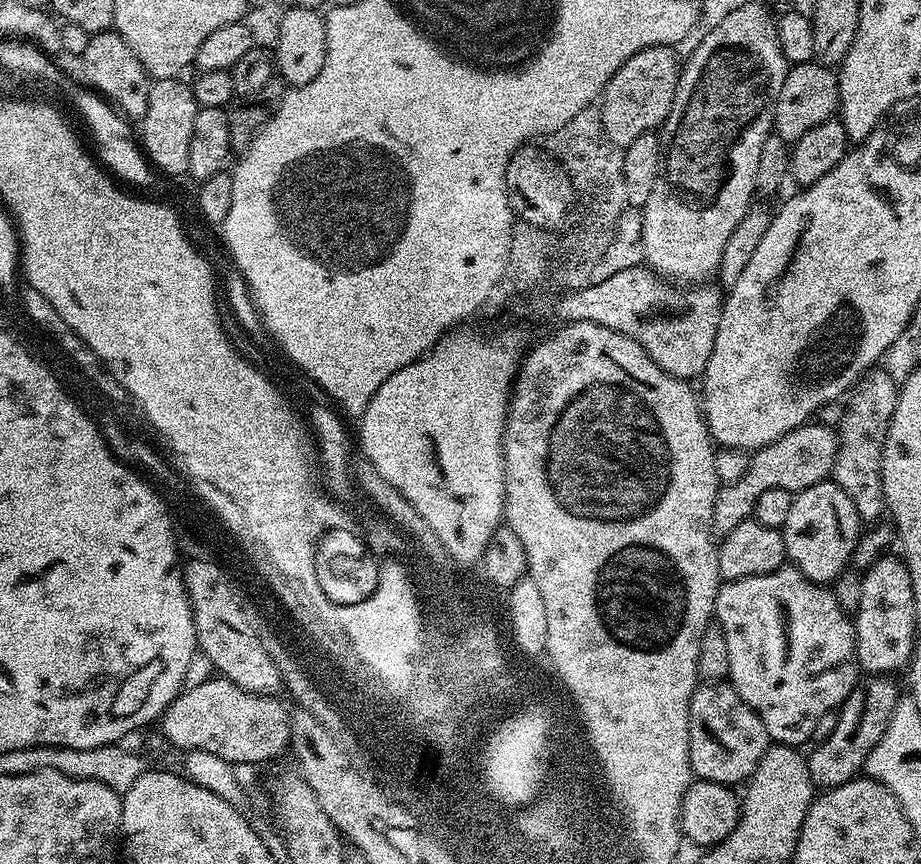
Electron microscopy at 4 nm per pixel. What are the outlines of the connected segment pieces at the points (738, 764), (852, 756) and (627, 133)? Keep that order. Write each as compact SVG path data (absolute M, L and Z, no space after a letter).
M704 682L692 691L688 703L690 766L693 777L715 784L743 785L754 774L762 754L770 746L762 718L742 702L728 682Z
M868 674L857 683L856 688L844 699L836 712L837 722L830 730L830 736L817 743L807 757L813 785L827 790L836 788L853 779L862 769L870 750L878 746L878 738L886 734L890 714L902 695L902 689L895 684L891 675Z
M659 44L653 48L644 48L638 54L634 54L615 74L608 80L602 95L599 97L598 105L601 110L601 126L604 128L605 138L620 149L630 146L636 138L648 133L655 133L663 125L670 110L674 106L674 94L678 90L680 73L682 71L682 60L676 57L675 47Z

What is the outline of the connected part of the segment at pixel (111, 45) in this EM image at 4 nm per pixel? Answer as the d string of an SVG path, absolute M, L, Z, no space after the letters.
M114 30L89 35L86 50L78 57L84 71L83 83L105 100L111 102L129 121L139 122L146 114L146 102L150 102L150 77L138 62L134 50Z

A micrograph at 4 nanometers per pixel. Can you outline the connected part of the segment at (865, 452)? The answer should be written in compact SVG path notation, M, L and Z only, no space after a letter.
M873 366L847 393L848 405L844 408L844 417L838 423L840 449L832 467L831 479L851 498L864 522L879 521L883 517L880 515L886 512L880 463L897 395L897 381L892 380L883 367Z

